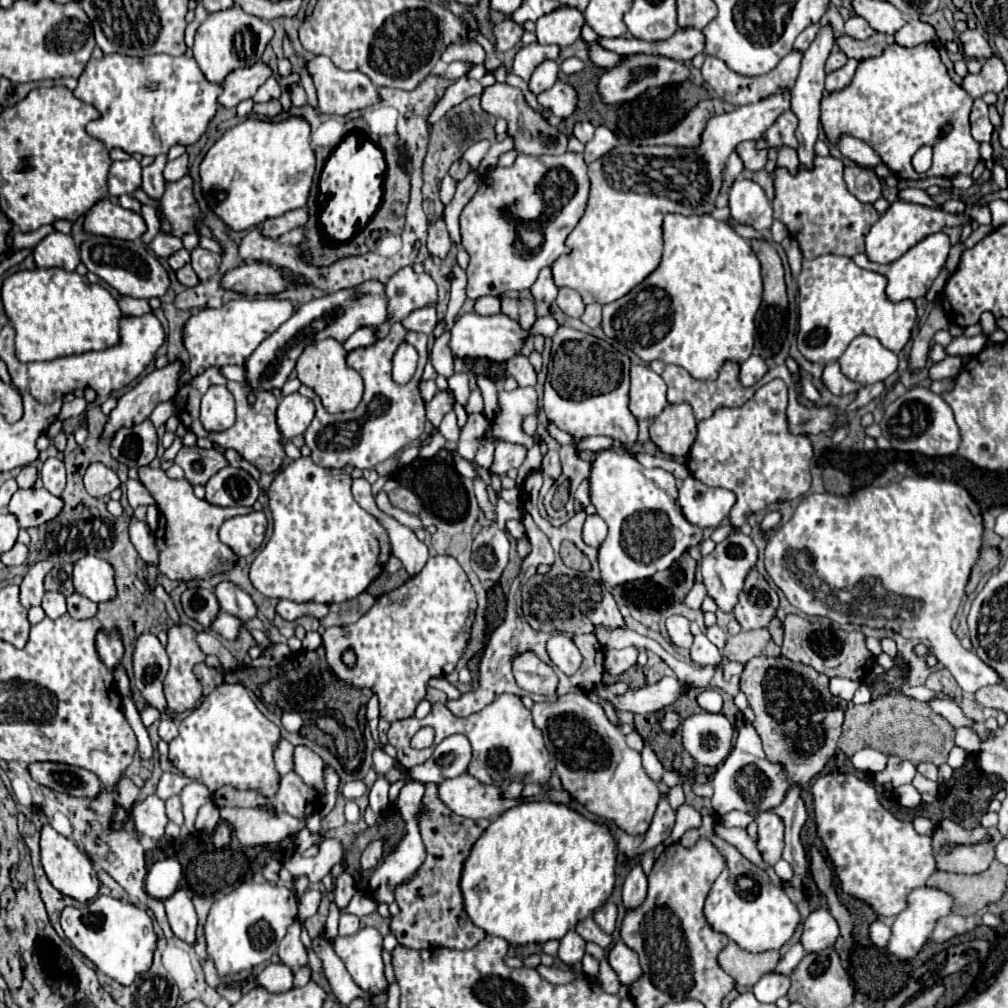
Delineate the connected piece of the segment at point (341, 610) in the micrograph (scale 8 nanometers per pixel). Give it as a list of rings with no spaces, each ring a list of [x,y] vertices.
[[[363,592],[357,598],[351,598],[347,602],[331,604],[329,606],[329,614],[321,620],[321,626],[329,628],[329,626],[335,626],[335,624],[351,624],[357,618],[361,618],[375,604],[375,600],[377,598],[373,594]]]

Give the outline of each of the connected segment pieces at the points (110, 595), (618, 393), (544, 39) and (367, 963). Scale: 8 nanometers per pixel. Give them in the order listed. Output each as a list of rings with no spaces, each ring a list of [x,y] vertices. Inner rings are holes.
[[[85,556],[73,568],[75,592],[93,602],[111,602],[117,596],[113,566],[101,558]]]
[[[624,354],[620,355],[619,358],[623,366],[623,382],[607,394],[593,394],[589,398],[583,398],[581,402],[565,400],[557,394],[557,390],[553,390],[553,386],[551,386],[552,367],[550,367],[543,395],[543,410],[547,414],[547,418],[553,420],[561,430],[569,432],[575,440],[603,434],[603,436],[611,436],[611,438],[619,440],[627,448],[633,448],[637,442],[637,418],[631,414],[628,407],[631,361]]]
[[[563,6],[561,10],[555,10],[553,14],[545,14],[545,18],[539,18],[535,24],[535,34],[539,44],[555,44],[559,48],[565,48],[579,38],[583,22],[585,18],[579,10]]]
[[[361,928],[353,936],[337,936],[333,940],[333,950],[343,960],[353,982],[371,996],[387,992],[381,942],[383,936],[375,928]]]

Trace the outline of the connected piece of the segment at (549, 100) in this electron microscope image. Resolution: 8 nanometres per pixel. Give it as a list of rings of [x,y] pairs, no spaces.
[[[555,82],[553,88],[541,92],[537,96],[541,108],[545,108],[549,114],[553,116],[561,116],[561,118],[567,118],[573,110],[575,110],[575,104],[577,104],[577,94],[575,90],[565,84],[565,82]]]

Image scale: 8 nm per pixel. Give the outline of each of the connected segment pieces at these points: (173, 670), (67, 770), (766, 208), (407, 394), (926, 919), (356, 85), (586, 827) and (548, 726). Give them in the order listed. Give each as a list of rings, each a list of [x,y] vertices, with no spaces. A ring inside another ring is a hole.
[[[187,624],[173,626],[169,632],[167,654],[171,660],[169,674],[165,678],[165,696],[171,712],[193,710],[201,698],[201,684],[193,674],[193,666],[205,660],[205,654],[195,642],[195,630]]]
[[[35,762],[29,766],[29,772],[33,780],[39,784],[63,792],[75,798],[97,798],[103,790],[101,780],[97,774],[77,768],[77,766],[67,766],[67,764],[57,764],[57,762]]]
[[[737,180],[731,186],[729,208],[737,224],[747,224],[755,230],[769,230],[773,224],[773,206],[761,186],[751,180]]]
[[[395,322],[389,336],[385,336],[377,346],[361,348],[349,352],[347,360],[351,360],[353,368],[361,375],[364,381],[364,393],[361,404],[353,412],[341,412],[341,414],[329,414],[319,396],[307,388],[301,386],[299,392],[313,400],[317,412],[309,428],[305,430],[305,444],[311,448],[311,458],[319,466],[337,466],[343,468],[345,464],[353,464],[355,468],[375,468],[377,464],[389,460],[395,456],[395,452],[403,450],[409,442],[423,436],[425,430],[425,404],[419,394],[419,380],[423,366],[427,362],[427,336],[421,332],[405,330],[401,322]],[[407,342],[413,344],[419,352],[419,364],[415,376],[407,384],[397,384],[391,376],[393,368],[393,356],[399,350],[399,346]]]
[[[921,886],[921,888],[915,888],[911,894],[909,894],[909,904],[907,908],[895,918],[893,922],[893,934],[891,934],[891,940],[889,940],[889,946],[887,950],[891,954],[895,954],[897,958],[901,960],[911,960],[919,954],[919,950],[923,948],[923,944],[929,940],[933,928],[935,928],[935,922],[943,916],[949,916],[951,914],[951,908],[955,904],[955,898],[939,888],[931,888],[931,886]]]
[[[315,56],[305,64],[307,72],[313,78],[313,84],[317,88],[317,100],[319,100],[319,110],[323,114],[331,114],[331,116],[347,116],[355,110],[365,110],[367,106],[379,104],[381,96],[379,96],[379,88],[371,82],[371,78],[367,74],[361,74],[359,70],[353,72],[345,72],[339,70],[331,58],[327,56]]]
[[[517,804],[493,820],[471,846],[459,880],[463,910],[485,934],[505,938],[509,944],[545,944],[547,940],[559,940],[609,898],[615,884],[615,864],[615,840],[605,824],[585,818],[565,804]]]
[[[567,694],[557,698],[555,702],[535,702],[531,708],[535,726],[543,732],[545,748],[553,756],[555,770],[561,778],[561,784],[569,794],[579,802],[583,808],[587,808],[591,814],[595,814],[601,820],[615,822],[621,830],[625,830],[631,836],[641,836],[649,830],[649,824],[653,820],[653,814],[659,806],[661,794],[653,780],[645,774],[641,766],[639,752],[631,750],[625,744],[625,736],[619,732],[615,724],[609,722],[603,708],[587,698],[587,694]]]

